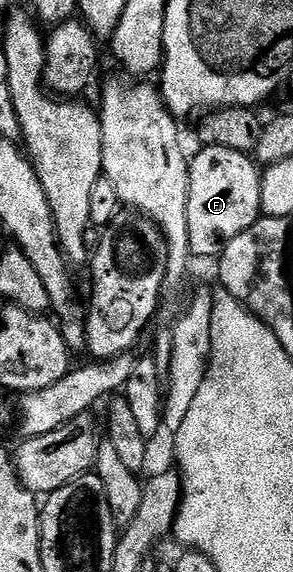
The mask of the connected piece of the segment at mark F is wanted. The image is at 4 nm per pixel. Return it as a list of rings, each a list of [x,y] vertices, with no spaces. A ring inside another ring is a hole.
[[[211,145],[200,151],[197,157],[189,160],[187,226],[191,253],[194,257],[217,258],[230,240],[243,234],[243,230],[250,228],[262,215],[261,172],[258,165],[239,150]]]

